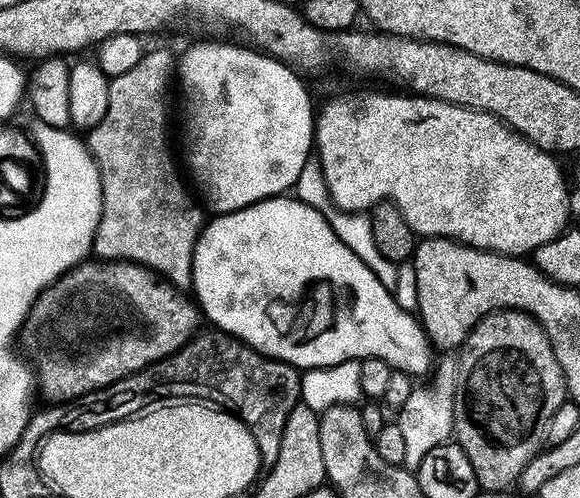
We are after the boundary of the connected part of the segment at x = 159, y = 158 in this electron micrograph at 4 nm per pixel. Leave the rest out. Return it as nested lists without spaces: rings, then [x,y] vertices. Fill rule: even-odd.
[[[152,48],[139,59],[139,63],[135,63],[135,67],[131,67],[131,71],[123,71],[123,75],[110,80],[107,113],[103,119],[99,120],[98,125],[94,129],[88,130],[87,133],[88,150],[97,161],[102,183],[102,215],[99,219],[97,233],[93,237],[92,252],[102,261],[133,261],[137,265],[143,265],[145,268],[153,270],[158,277],[168,281],[169,284],[176,285],[178,289],[185,291],[190,288],[193,280],[193,252],[203,228],[203,220],[201,221],[201,209],[193,202],[193,197],[189,194],[189,189],[185,186],[185,181],[181,178],[176,163],[173,162],[173,153],[169,150],[169,84],[172,81],[174,84],[175,57],[172,57],[165,49]]]

